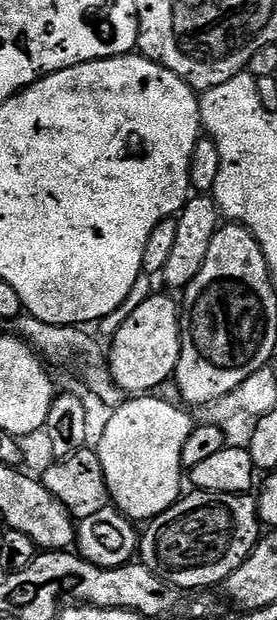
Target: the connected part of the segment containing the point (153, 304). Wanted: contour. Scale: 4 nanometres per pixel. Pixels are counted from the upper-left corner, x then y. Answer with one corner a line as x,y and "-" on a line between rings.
151,295
116,331
108,352
112,379
126,395
150,395
173,378
182,346
182,314
177,300

